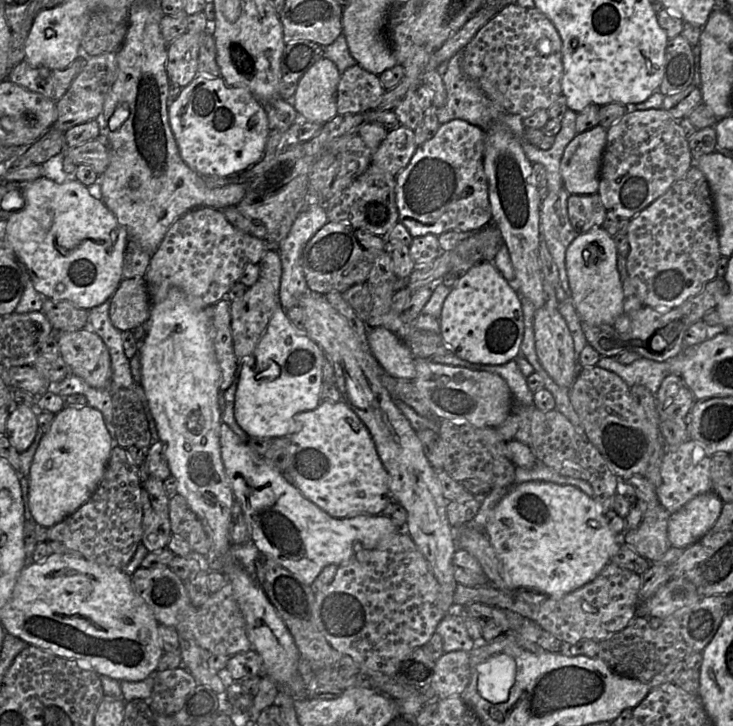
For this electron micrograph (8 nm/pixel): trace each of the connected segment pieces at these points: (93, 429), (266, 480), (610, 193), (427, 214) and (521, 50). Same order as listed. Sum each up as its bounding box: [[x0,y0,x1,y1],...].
[[28,406,112,528],[220,423,402,585],[597,109,694,219],[395,119,492,238],[461,4,563,118]]

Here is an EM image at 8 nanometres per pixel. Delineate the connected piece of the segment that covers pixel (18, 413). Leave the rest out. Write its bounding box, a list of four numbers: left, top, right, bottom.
[6,405,38,453]

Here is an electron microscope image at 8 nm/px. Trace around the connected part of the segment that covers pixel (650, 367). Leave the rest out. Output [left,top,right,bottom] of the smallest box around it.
[596,356,669,395]

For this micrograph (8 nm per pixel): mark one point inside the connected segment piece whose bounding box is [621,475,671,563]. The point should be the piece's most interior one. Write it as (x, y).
(650, 540)

